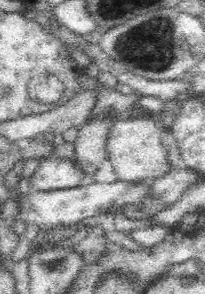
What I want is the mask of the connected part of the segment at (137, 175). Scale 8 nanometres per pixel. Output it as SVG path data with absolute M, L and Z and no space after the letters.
M131 116L129 120L117 120L107 138L107 160L117 172L117 180L125 182L145 182L163 178L171 172L167 150L161 144L161 130L157 128L157 118L149 116Z

